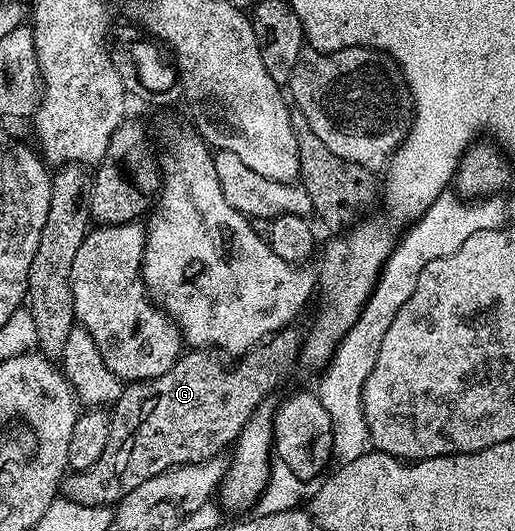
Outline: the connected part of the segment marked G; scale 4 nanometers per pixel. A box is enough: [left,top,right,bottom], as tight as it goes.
[59,326,302,506]

